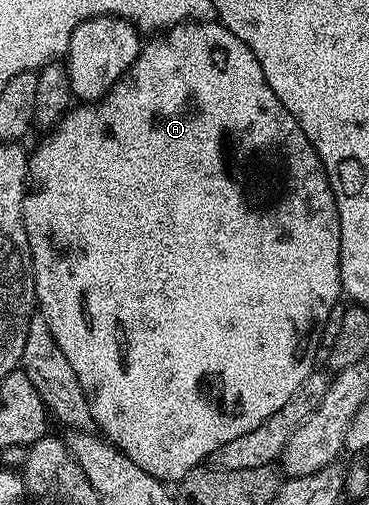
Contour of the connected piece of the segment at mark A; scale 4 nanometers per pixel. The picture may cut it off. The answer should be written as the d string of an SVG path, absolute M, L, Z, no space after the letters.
M191 20L182 22L179 26L171 26L161 36L145 43L142 51L138 53L138 59L130 66L130 73L120 79L116 85L99 102L93 104L78 104L67 110L66 115L60 119L57 126L45 135L46 138L34 154L28 158L28 178L32 185L26 191L26 199L22 205L22 219L24 228L28 232L28 244L32 252L32 264L34 265L34 287L38 297L37 305L40 307L41 317L45 318L48 328L52 328L52 336L56 336L56 344L60 344L60 352L68 359L72 372L76 372L76 380L80 380L80 388L84 388L84 396L90 405L90 416L93 425L104 435L106 441L114 443L123 454L128 455L132 464L140 464L148 476L156 476L161 482L177 484L182 481L188 472L192 472L207 461L209 456L217 455L218 450L228 440L236 440L236 436L244 436L244 432L252 432L260 428L268 416L272 416L304 384L304 380L316 368L314 362L318 358L318 350L322 346L322 333L324 324L332 312L334 306L339 305L340 295L343 293L342 281L340 280L340 216L336 208L334 193L330 187L330 181L322 161L312 148L308 136L300 128L300 124L280 104L276 92L268 88L268 80L264 80L264 68L256 60L252 48L240 40L227 26L223 26L217 20Z

